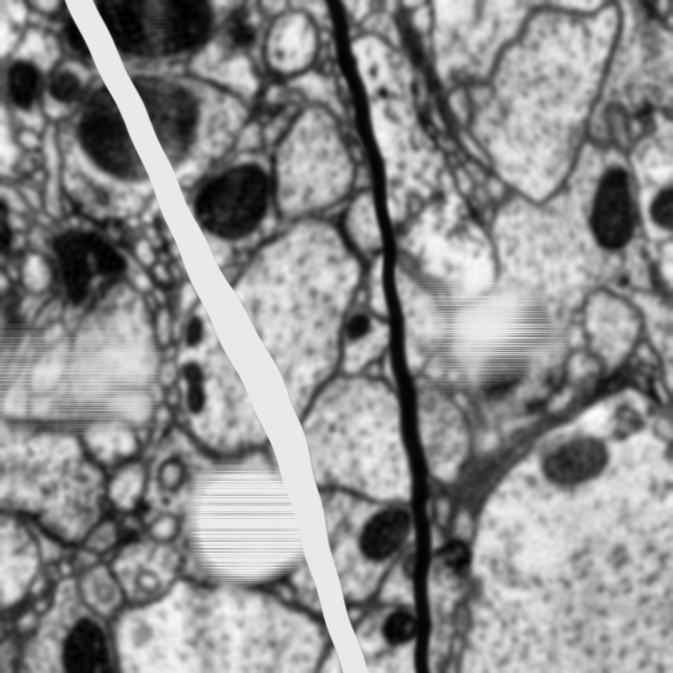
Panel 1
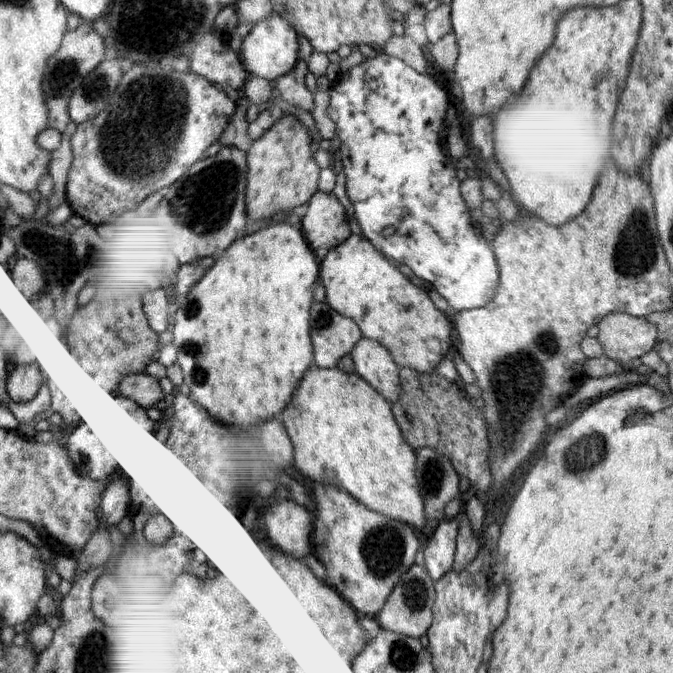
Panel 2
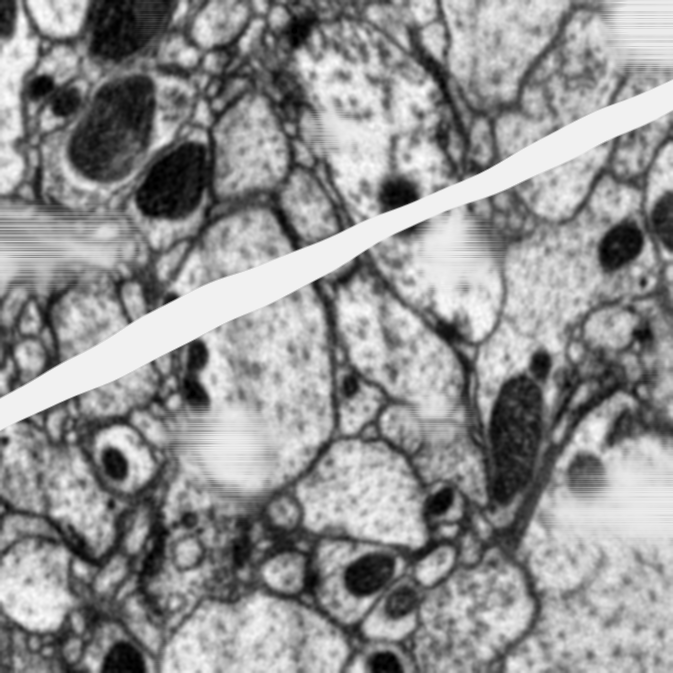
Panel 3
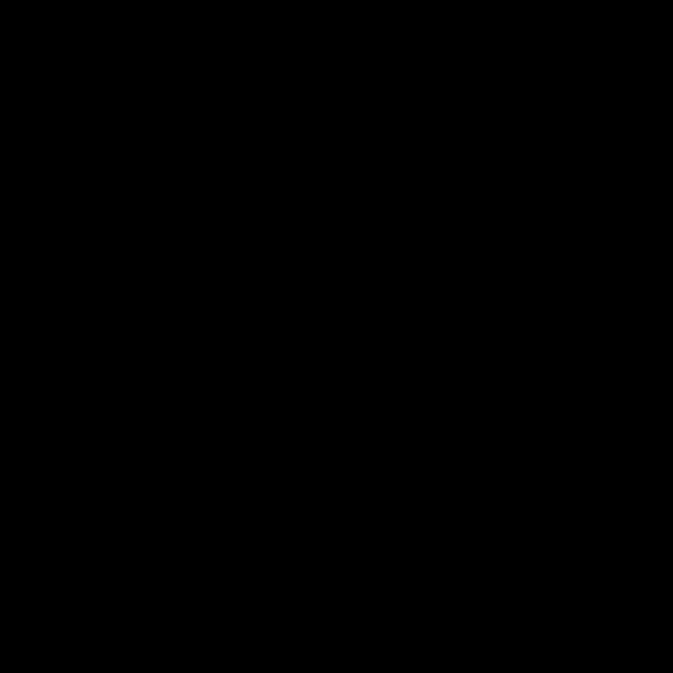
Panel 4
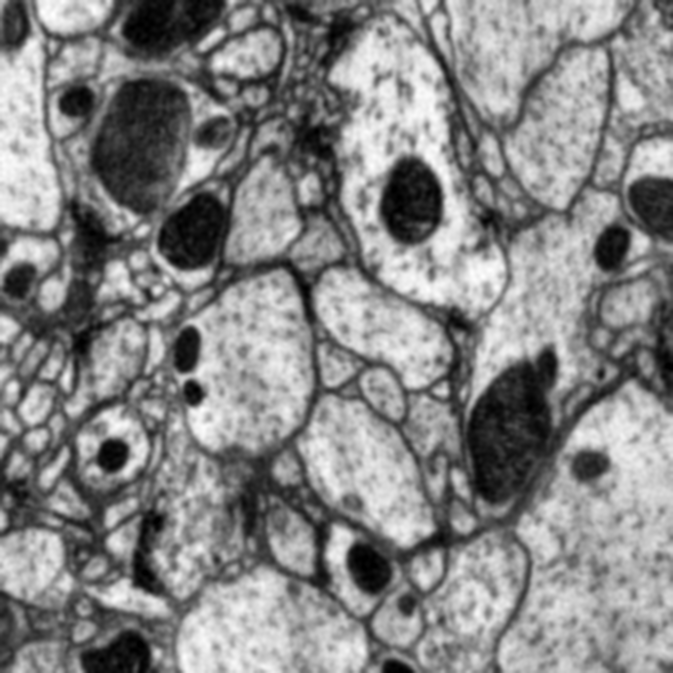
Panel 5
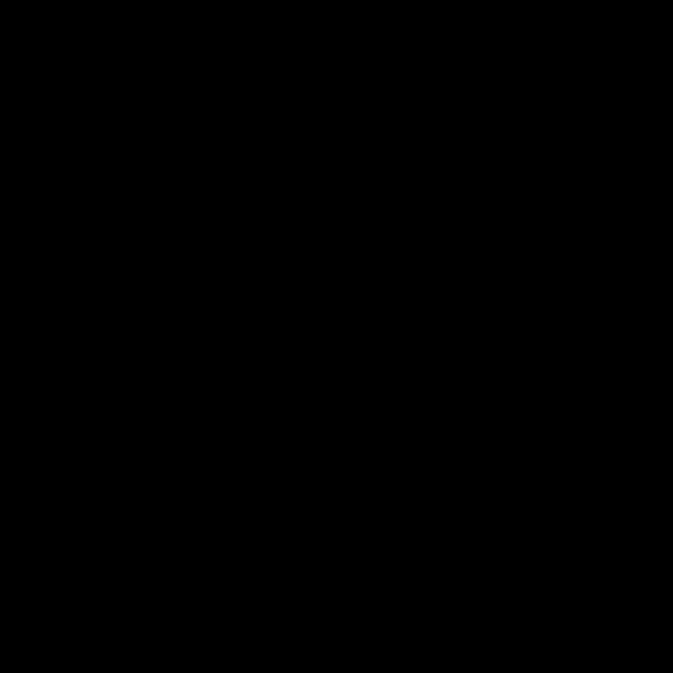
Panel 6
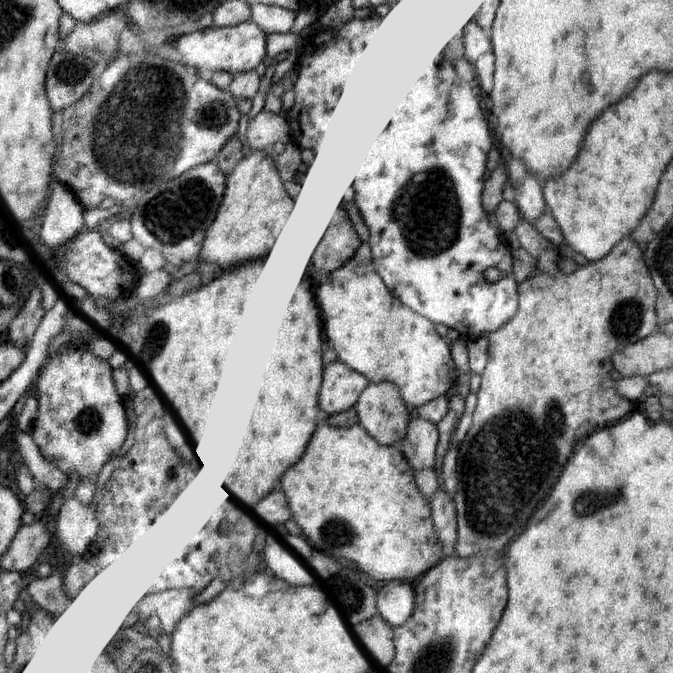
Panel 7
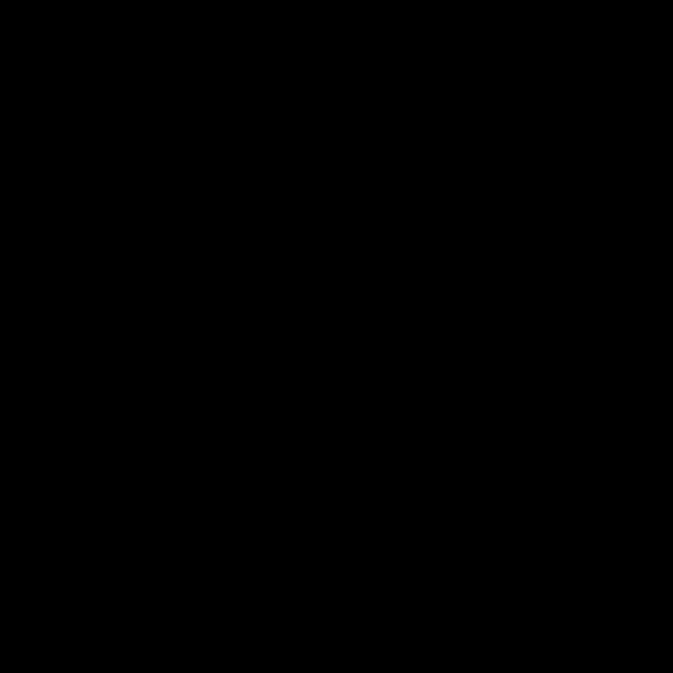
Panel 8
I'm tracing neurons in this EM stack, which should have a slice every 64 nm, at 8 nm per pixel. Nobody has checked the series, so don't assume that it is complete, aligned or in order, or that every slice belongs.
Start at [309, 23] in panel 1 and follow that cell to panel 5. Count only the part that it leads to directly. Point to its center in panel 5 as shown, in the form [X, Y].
[257, 55]

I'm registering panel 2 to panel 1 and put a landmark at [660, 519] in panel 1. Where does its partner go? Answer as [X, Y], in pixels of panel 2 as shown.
[660, 509]

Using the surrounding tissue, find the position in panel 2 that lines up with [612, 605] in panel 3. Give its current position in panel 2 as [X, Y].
[576, 577]

